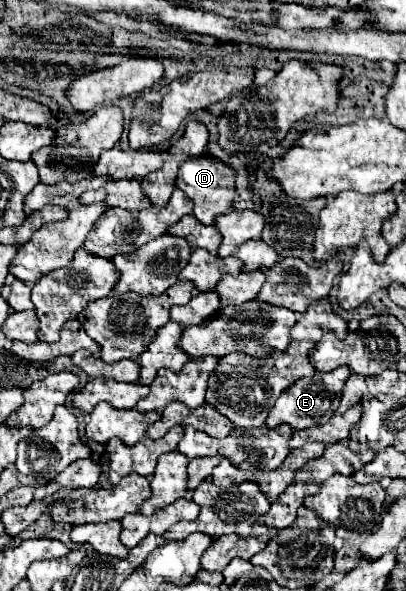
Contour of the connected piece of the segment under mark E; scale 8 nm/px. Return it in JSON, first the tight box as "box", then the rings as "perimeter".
{"box":[265,365,351,429],"perimeter":[[[345,365],[345,367],[337,367],[331,373],[321,373],[321,377],[315,375],[315,377],[303,377],[295,381],[291,387],[287,387],[279,395],[275,407],[267,415],[265,425],[273,429],[281,423],[289,423],[293,429],[309,429],[309,427],[327,423],[339,409],[339,397],[343,393],[343,383],[347,381],[349,375],[351,375],[351,369],[347,369]]]}

